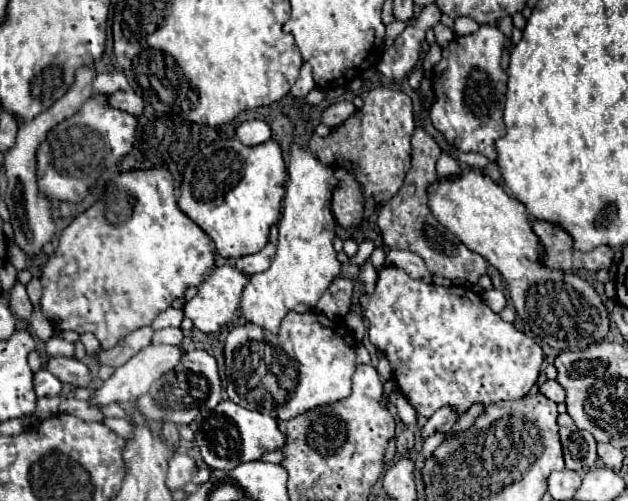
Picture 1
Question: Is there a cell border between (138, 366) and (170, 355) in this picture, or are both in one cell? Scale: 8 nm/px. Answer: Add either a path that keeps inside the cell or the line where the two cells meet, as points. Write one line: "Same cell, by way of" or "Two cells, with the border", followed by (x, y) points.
Same cell, by way of (154, 360)

